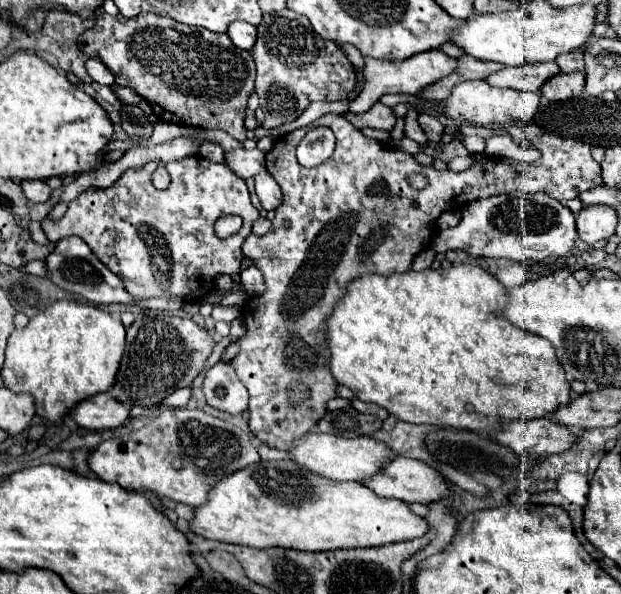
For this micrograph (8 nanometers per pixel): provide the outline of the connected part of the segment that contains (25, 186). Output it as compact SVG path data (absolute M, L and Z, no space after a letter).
M24 180L24 182L20 182L20 186L30 202L46 202L52 192L46 186L46 182L42 182L42 180Z

